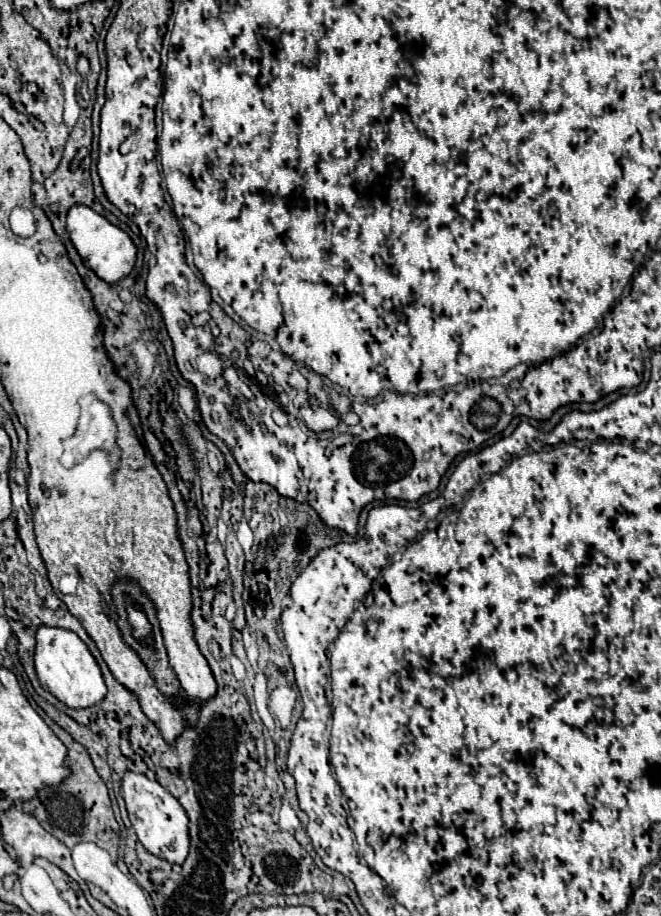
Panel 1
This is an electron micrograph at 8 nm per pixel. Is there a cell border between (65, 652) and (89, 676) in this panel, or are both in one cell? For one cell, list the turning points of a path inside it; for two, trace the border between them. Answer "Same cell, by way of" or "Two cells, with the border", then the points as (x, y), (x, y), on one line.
Same cell, by way of (75, 666)

